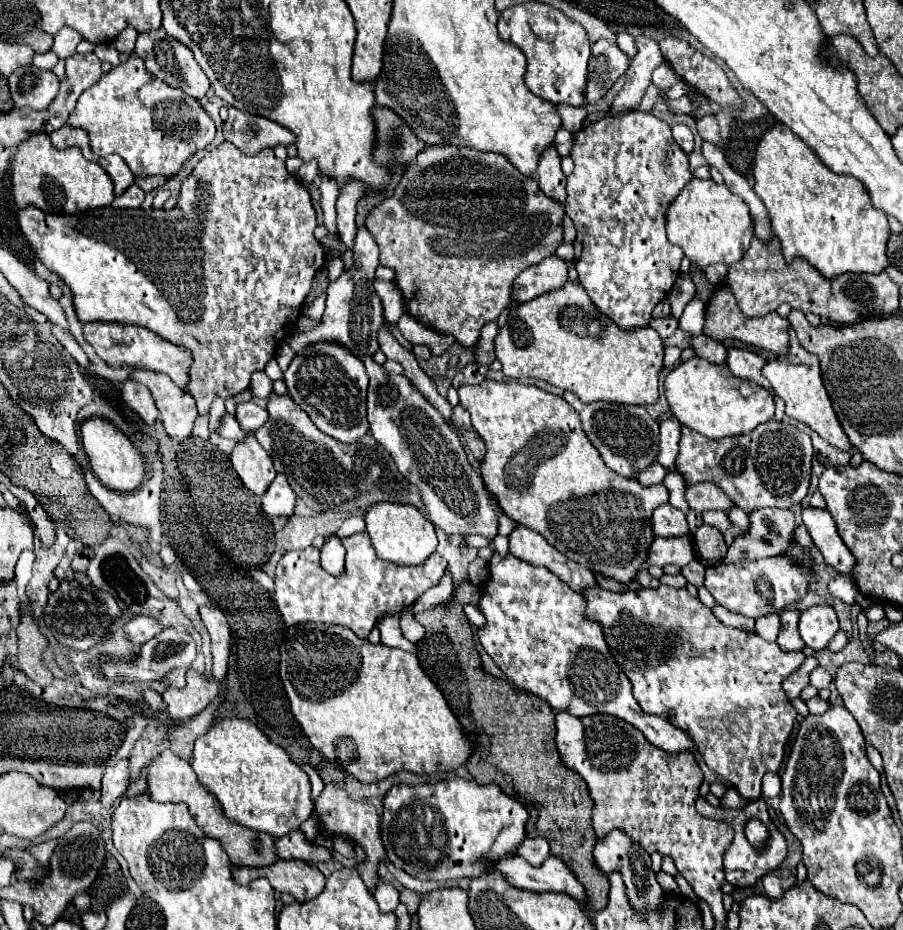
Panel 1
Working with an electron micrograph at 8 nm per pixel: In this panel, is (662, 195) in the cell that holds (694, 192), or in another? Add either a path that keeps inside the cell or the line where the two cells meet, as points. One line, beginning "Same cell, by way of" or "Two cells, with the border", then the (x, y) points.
Two cells, with the border (685, 257), (682, 248), (668, 240), (666, 216), (672, 202), (680, 195), (686, 184), (692, 181), (693, 177)

